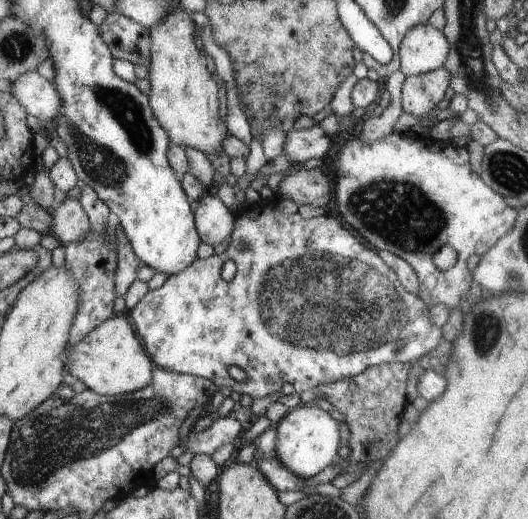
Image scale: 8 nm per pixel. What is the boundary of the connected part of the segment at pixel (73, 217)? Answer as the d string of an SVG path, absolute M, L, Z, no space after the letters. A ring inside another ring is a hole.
M65 198L53 211L52 235L61 242L79 241L92 230L91 222L78 199Z

